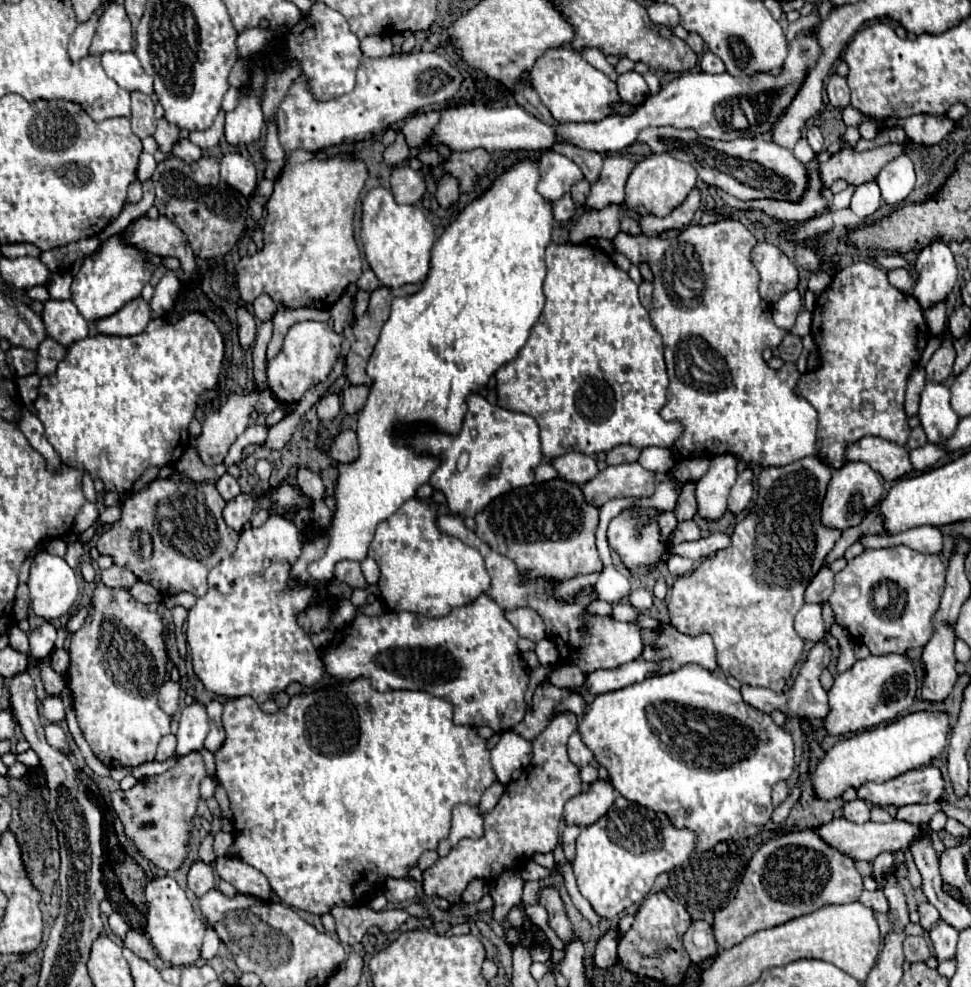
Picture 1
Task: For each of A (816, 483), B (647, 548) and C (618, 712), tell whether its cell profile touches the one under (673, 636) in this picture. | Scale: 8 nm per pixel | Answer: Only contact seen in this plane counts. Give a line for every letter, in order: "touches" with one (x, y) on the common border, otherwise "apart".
A: touches (698, 635)
B: apart
C: touches (689, 664)

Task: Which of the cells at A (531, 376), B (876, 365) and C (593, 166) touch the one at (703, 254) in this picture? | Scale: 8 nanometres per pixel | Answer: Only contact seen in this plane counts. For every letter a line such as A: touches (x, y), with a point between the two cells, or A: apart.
A: touches (668, 381)
B: touches (815, 411)
C: apart

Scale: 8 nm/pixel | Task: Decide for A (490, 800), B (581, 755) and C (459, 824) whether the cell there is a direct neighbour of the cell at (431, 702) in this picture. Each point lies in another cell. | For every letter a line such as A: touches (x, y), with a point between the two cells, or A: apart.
A: touches (485, 790)
B: apart
C: touches (450, 820)

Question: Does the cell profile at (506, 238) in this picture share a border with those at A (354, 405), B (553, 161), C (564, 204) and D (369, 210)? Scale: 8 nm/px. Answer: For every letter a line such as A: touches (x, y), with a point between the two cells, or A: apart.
A: touches (365, 400)
B: touches (537, 184)
C: touches (552, 211)
D: touches (429, 261)

